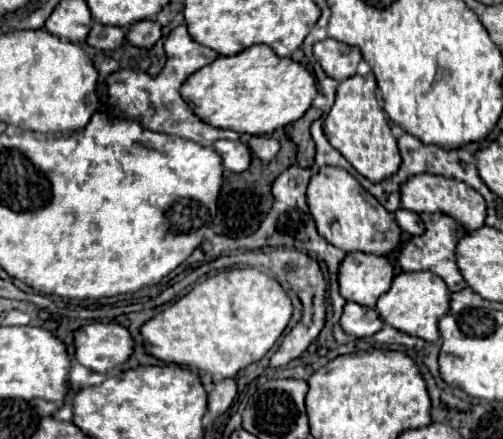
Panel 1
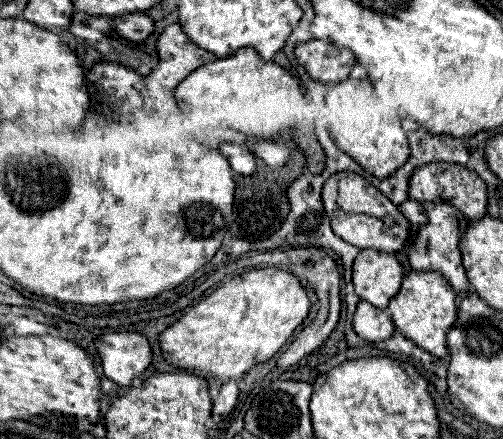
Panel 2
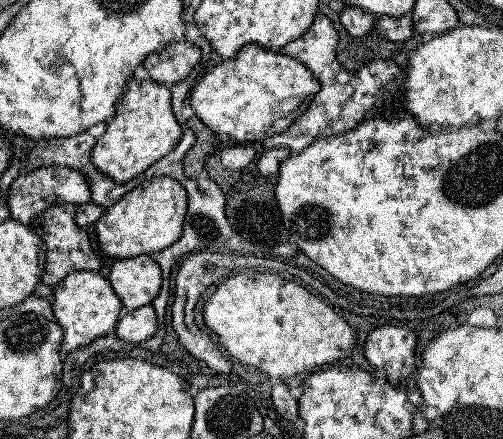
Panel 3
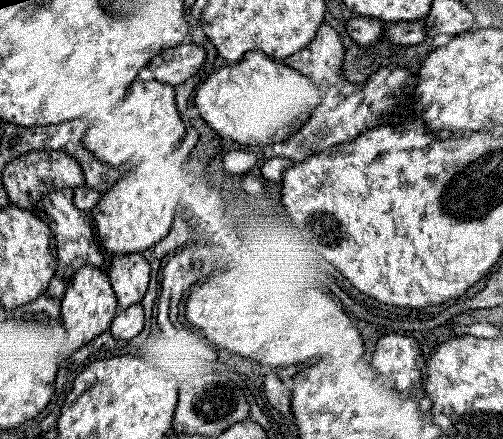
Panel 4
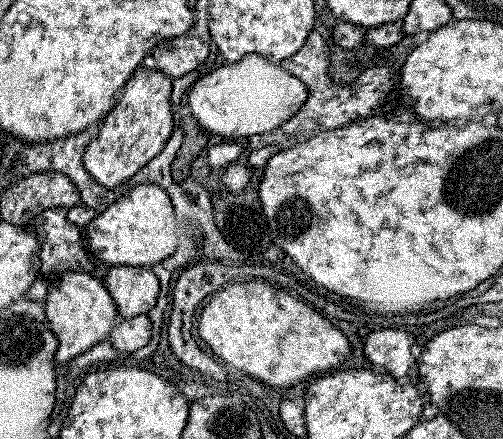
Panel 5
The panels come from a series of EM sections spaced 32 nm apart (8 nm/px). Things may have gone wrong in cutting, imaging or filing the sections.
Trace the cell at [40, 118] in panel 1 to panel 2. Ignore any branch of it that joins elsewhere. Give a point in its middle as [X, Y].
[13, 69]

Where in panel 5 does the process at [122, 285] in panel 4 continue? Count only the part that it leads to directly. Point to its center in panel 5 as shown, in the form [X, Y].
[133, 290]

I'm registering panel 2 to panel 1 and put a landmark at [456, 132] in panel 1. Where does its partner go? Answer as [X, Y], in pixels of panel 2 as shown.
[472, 120]

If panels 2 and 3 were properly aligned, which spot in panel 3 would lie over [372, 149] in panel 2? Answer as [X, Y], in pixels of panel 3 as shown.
[134, 153]

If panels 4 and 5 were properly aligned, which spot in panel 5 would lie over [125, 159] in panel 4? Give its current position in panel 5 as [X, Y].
[121, 183]

